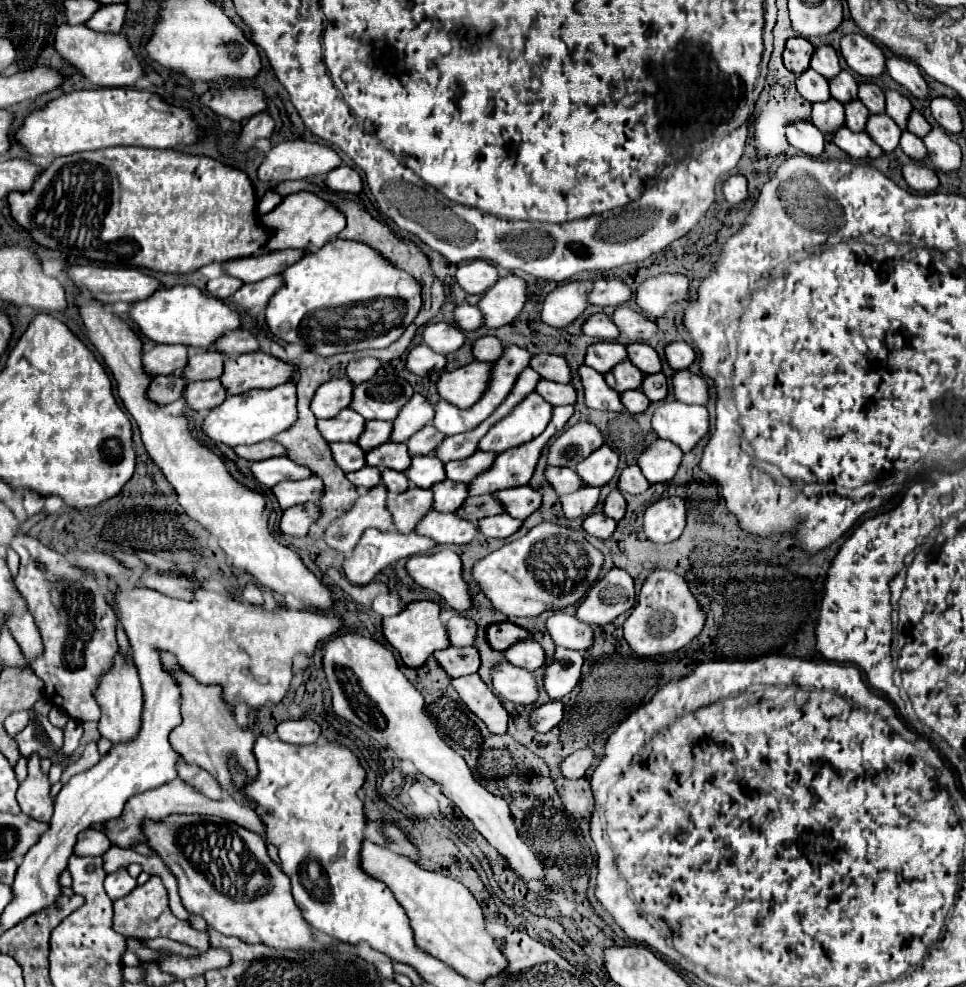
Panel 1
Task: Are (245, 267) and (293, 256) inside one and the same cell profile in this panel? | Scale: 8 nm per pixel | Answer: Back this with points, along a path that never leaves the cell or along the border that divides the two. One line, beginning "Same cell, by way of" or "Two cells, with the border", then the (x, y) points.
Same cell, by way of (269, 263)

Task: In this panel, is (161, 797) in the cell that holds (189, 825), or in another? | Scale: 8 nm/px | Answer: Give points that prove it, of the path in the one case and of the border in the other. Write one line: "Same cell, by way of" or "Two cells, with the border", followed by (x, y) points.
Two cells, with the border (146, 842), (147, 836), (143, 831), (143, 823), (145, 821), (161, 823), (162, 820), (168, 819), (171, 815), (217, 816), (244, 828)

